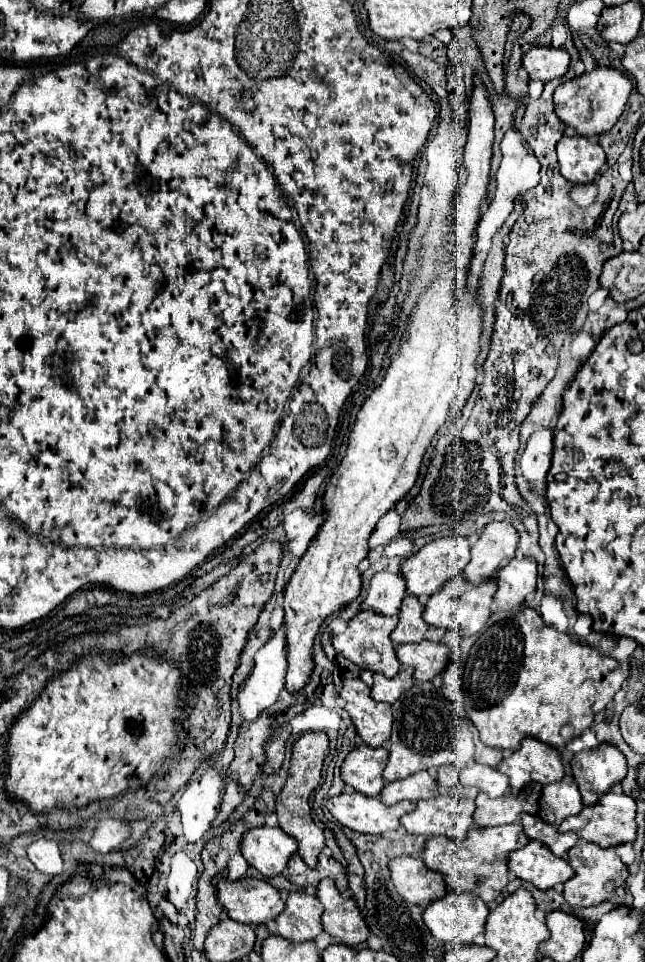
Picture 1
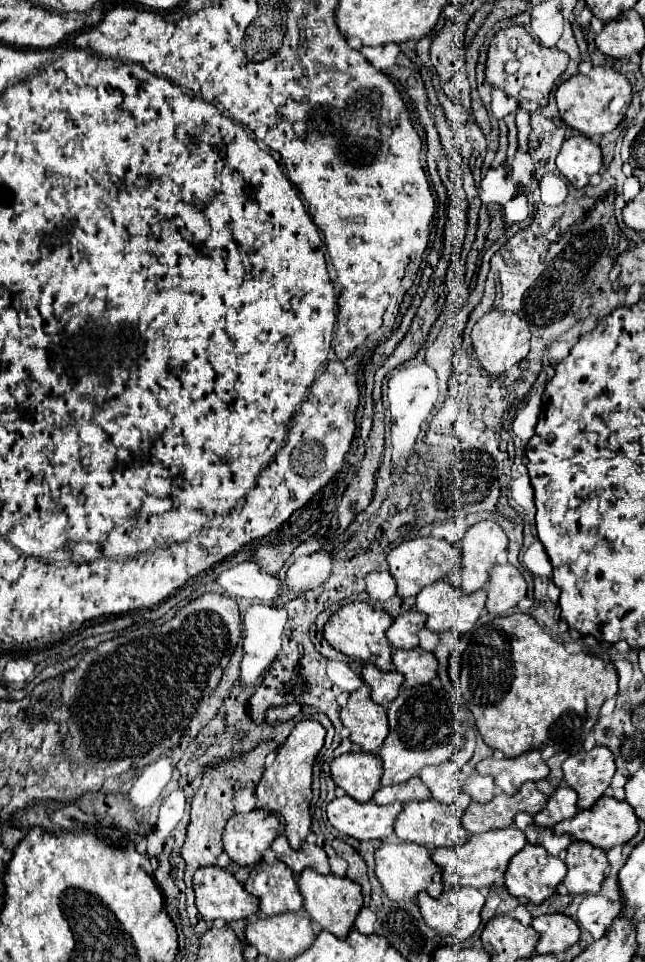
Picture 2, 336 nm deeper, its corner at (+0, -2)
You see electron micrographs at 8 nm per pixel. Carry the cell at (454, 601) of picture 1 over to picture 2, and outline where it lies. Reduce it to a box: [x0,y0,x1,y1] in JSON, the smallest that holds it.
[414,581,486,635]

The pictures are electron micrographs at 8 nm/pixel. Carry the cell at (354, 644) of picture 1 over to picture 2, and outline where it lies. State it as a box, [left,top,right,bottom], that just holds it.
[324,603,392,669]

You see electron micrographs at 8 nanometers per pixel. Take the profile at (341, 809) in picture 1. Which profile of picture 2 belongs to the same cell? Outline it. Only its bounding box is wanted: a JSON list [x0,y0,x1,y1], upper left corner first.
[328,797,402,841]

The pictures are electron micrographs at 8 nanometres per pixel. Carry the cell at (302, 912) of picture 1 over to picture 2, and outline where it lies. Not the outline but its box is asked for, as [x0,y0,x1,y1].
[244,861,304,915]

